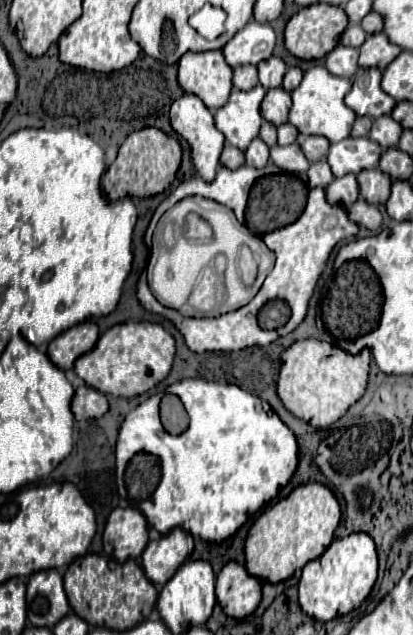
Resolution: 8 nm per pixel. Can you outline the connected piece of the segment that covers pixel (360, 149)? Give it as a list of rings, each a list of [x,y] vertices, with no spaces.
[[[347,137],[339,143],[333,143],[327,155],[327,163],[335,177],[347,173],[359,173],[363,169],[375,169],[383,149],[379,143],[373,143],[367,137]]]

